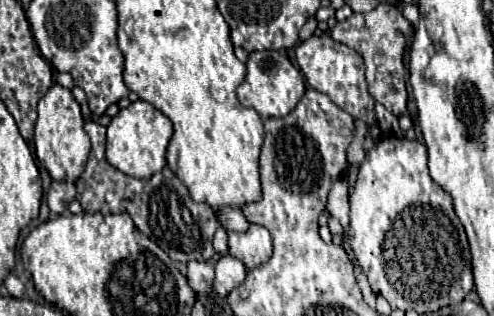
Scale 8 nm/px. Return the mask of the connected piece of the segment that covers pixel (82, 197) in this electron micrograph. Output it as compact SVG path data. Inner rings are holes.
M85 121L85 131L91 137L91 155L83 175L75 183L77 201L85 213L127 213L143 235L153 239L171 259L179 263L207 261L215 255L211 241L219 221L209 205L195 203L189 197L187 187L169 167L155 173L151 179L135 179L117 171L105 161L105 127L95 121Z

